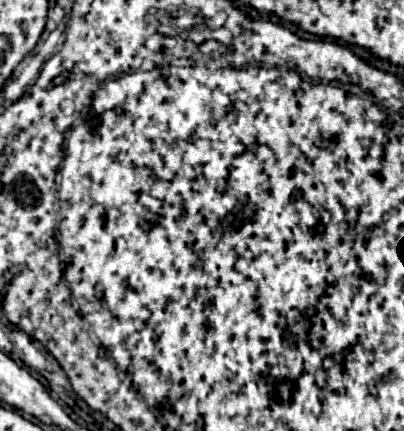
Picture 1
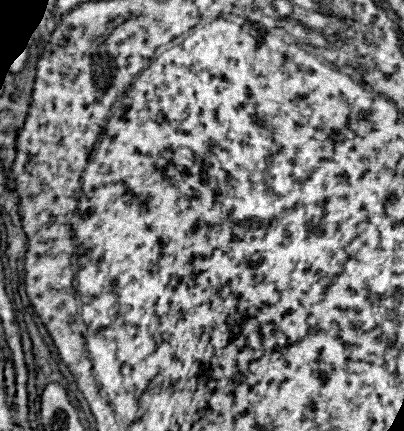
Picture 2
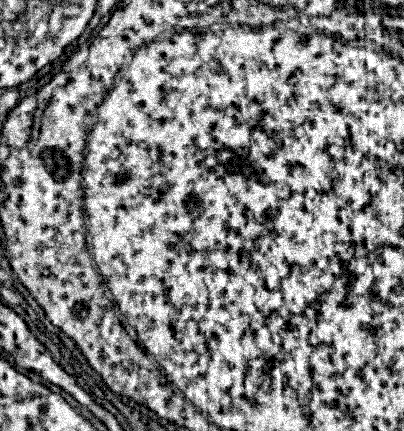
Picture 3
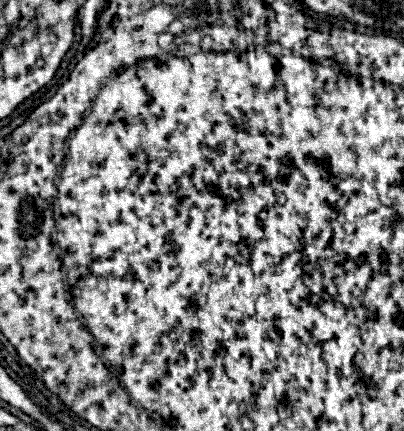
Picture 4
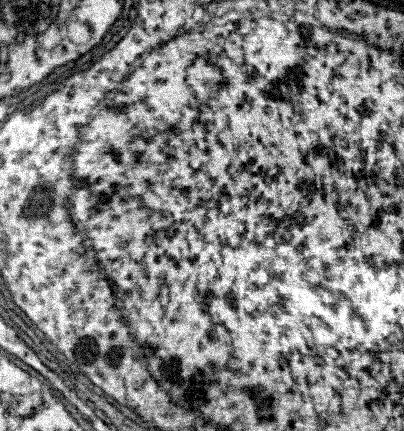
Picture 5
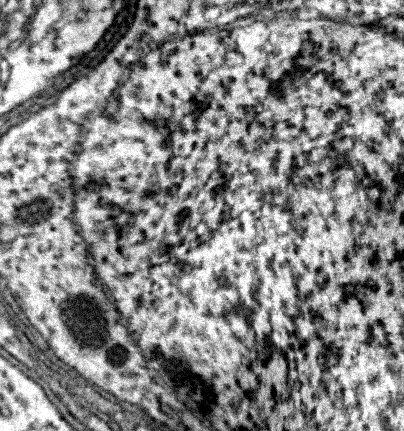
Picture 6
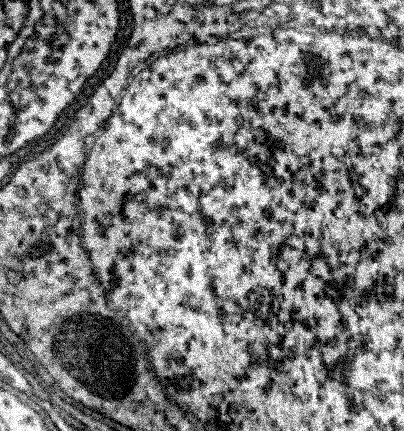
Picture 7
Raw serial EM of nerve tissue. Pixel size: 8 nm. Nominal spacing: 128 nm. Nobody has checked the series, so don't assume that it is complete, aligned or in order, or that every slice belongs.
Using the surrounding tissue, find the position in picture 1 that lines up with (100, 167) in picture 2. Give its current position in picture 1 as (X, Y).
(73, 271)

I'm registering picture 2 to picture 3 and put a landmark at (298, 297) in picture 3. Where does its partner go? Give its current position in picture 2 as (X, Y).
(226, 315)

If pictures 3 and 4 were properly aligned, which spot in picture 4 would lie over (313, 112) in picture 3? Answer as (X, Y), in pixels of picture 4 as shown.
(286, 138)

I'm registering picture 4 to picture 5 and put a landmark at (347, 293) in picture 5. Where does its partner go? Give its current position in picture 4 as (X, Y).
(321, 314)

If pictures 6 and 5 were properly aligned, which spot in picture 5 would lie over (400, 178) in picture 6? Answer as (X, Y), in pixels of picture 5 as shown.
(401, 185)

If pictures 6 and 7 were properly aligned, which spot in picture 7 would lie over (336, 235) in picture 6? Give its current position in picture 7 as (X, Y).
(349, 242)

